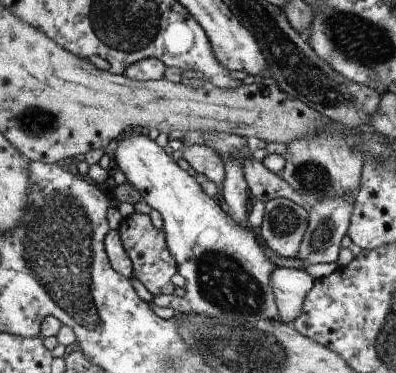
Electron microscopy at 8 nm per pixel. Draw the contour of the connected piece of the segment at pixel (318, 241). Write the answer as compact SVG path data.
M338 197L323 198L317 202L314 206L308 208L308 229L304 233L300 249L297 254L304 263L304 267L313 265L315 263L333 263L338 261L340 255L341 240L348 233L348 227L350 226L350 217L354 210L353 199L341 197L343 201L338 201Z

